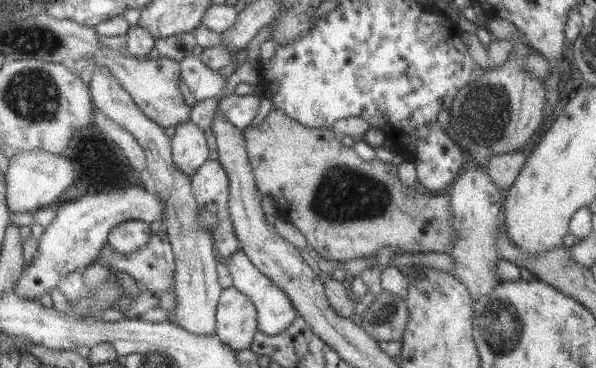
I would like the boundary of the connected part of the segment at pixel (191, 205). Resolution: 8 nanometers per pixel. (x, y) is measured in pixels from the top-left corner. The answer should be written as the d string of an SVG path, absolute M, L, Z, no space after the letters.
M96 65L91 83L91 96L96 108L101 109L112 121L119 123L129 131L144 148L146 169L154 179L156 196L164 201L166 219L164 231L168 234L174 253L176 270L173 281L177 295L176 325L196 335L212 335L216 332L216 313L221 286L216 274L213 235L202 229L200 209L191 189L191 177L186 175L173 160L171 138L166 136L164 128L154 123L133 102L132 96L117 83L105 67Z

